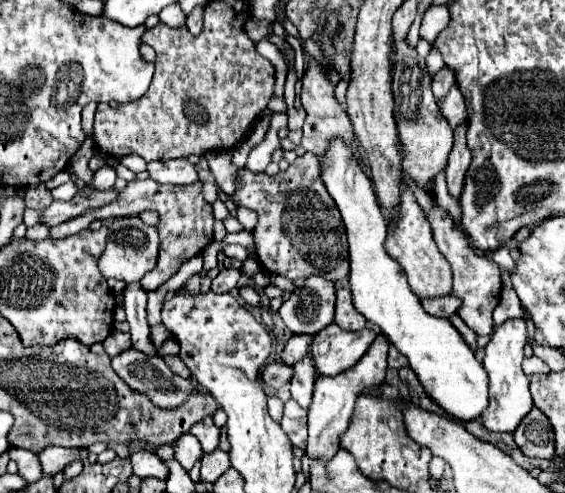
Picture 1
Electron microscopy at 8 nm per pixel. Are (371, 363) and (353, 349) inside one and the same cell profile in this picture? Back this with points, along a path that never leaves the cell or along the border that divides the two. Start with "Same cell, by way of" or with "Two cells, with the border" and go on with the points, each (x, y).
Two cells, with the border (321, 375), (335, 376), (355, 366), (360, 361), (360, 358), (364, 357), (364, 354), (378, 337), (379, 333)

